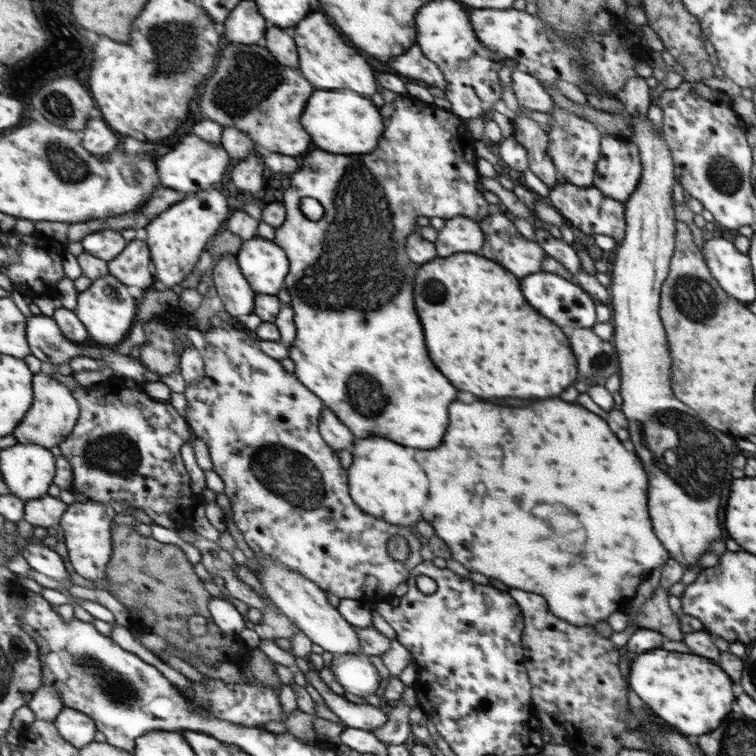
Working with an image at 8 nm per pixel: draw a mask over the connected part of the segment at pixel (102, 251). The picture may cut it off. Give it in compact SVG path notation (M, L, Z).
M100 230L83 238L82 246L84 252L109 262L125 250L127 240L119 232Z

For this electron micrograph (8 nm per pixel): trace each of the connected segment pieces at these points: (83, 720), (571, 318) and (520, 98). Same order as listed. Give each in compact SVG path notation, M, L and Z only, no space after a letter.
M65 707L54 722L65 740L79 749L95 740L97 725L85 712Z
M535 272L531 276L521 278L521 292L525 292L525 300L541 312L541 316L553 320L557 328L591 329L596 324L595 301L573 281L565 280L556 273Z
M516 68L511 72L510 83L519 108L547 114L555 106L540 82L522 69Z

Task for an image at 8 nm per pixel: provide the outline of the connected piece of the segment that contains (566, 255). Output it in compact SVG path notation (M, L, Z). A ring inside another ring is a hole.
M537 228L533 232L537 238L537 244L540 245L545 254L559 262L570 274L575 275L579 272L579 258L575 255L576 246L554 238L545 229Z

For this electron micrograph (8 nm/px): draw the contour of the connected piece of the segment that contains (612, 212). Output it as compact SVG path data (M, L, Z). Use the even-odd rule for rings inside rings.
M562 180L549 189L545 201L564 218L569 226L579 229L585 234L604 234L621 242L625 232L624 203L609 198L593 185L588 188L578 188Z

